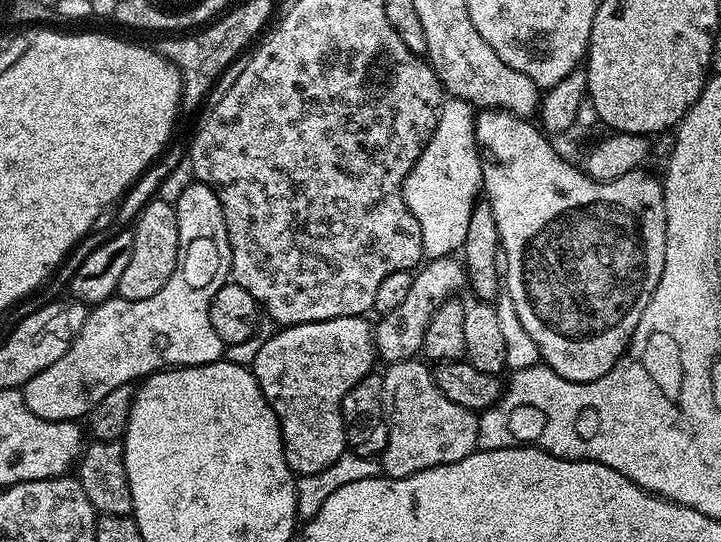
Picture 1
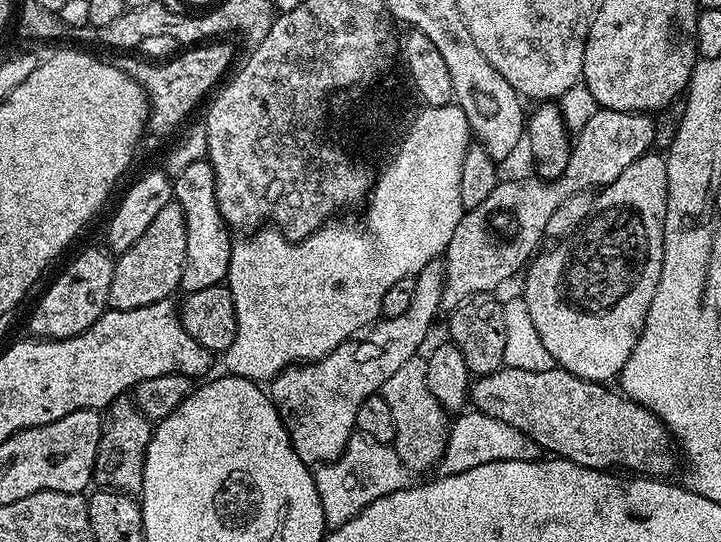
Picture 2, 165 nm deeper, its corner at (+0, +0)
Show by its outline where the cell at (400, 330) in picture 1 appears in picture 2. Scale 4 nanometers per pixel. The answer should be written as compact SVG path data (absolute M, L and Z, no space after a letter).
M597 107L594 118L586 122L575 133L572 140L572 153L570 162L566 162L564 174L557 180L508 180L501 179L498 186L490 193L490 198L482 202L482 206L474 206L465 211L464 217L454 226L454 238L450 238L448 250L442 259L444 262L444 303L445 309L457 308L462 302L466 302L479 292L495 293L499 284L504 284L516 271L519 273L537 255L541 247L540 240L545 239L544 231L546 222L550 222L550 214L566 202L570 194L587 192L589 190L603 190L630 162L649 155L652 139L656 136L656 124L647 112L623 112L622 110L610 110L609 108Z

